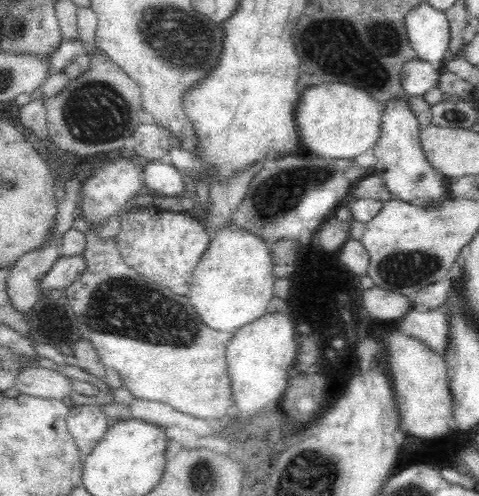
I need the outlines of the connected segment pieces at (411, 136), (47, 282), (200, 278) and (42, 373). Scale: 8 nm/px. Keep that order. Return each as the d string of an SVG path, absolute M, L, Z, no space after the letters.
M404 97L391 99L382 108L380 139L372 148L377 158L375 172L384 179L392 196L424 208L438 207L451 197L448 180L426 159L420 144L420 124L407 101Z
M82 254L59 256L52 268L40 279L39 288L42 292L52 289L65 289L72 284L85 269L85 258Z
M235 226L213 232L200 262L192 272L187 292L206 326L220 332L235 333L238 328L266 314L276 280L272 271L269 244L259 236Z
M43 364L41 367L26 367L18 374L13 388L19 394L56 400L70 396L73 390L72 380L60 371L49 368L49 364Z

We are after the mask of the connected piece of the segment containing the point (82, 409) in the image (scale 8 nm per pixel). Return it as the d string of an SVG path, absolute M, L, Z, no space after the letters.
M85 404L69 408L66 424L78 445L82 466L83 457L92 452L98 441L104 438L111 421L99 406Z

